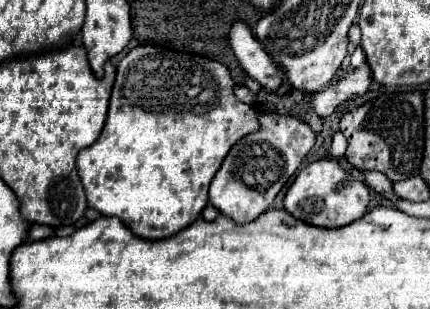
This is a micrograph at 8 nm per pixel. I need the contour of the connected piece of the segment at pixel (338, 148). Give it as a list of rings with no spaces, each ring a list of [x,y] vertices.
[[[336,132],[336,134],[332,136],[332,148],[330,148],[332,154],[334,154],[336,158],[342,158],[342,156],[346,154],[346,148],[348,148],[346,144],[348,144],[348,142],[346,142],[346,136],[344,136],[342,132]]]

